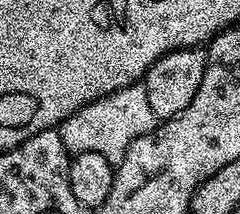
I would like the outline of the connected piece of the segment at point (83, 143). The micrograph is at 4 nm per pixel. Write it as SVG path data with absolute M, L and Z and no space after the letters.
M140 82L125 86L113 94L105 94L89 102L89 106L81 106L81 110L69 114L69 118L65 118L57 130L68 153L102 154L104 158L109 158L111 164L118 165L131 143L141 138L141 134L149 134L156 127L157 118L149 106L149 94L145 94L145 86Z

